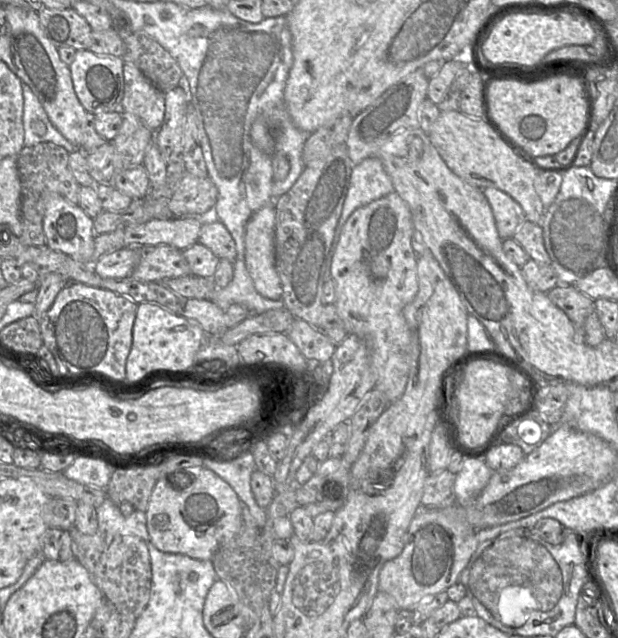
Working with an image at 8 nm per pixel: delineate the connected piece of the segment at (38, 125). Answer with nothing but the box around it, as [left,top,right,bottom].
[22,84,79,153]

